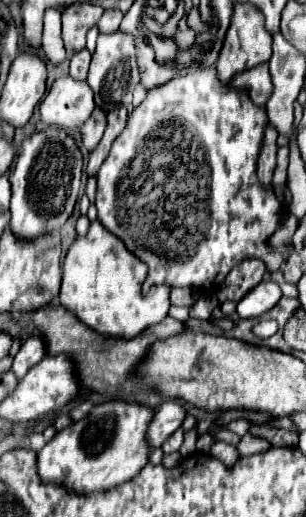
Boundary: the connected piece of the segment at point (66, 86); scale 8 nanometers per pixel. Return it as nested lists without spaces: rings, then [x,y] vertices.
[[[62,76],[62,78],[54,80],[50,92],[40,102],[40,120],[46,126],[74,130],[74,128],[80,128],[90,118],[92,110],[94,110],[94,94],[92,94],[92,88],[88,86],[88,82],[78,82],[70,76]]]

